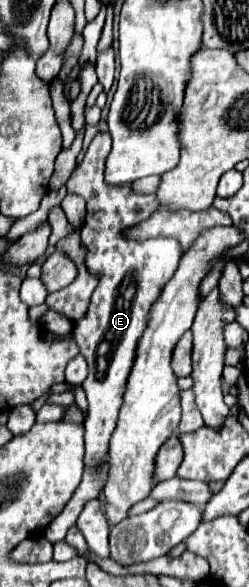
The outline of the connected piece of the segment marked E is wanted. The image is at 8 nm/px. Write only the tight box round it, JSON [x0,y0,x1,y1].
[66,132,182,467]

